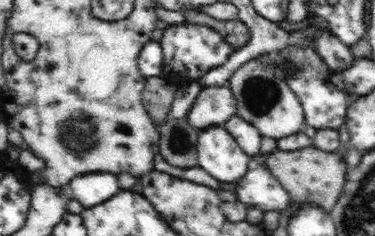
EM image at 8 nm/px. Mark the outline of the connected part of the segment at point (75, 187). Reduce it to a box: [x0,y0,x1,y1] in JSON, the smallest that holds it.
[70,174,121,209]

